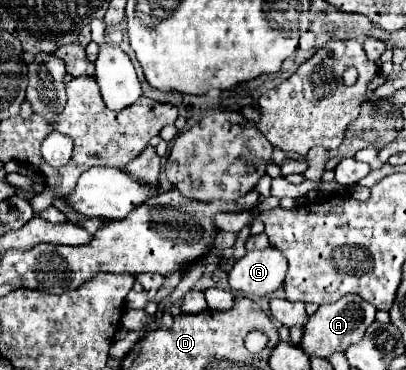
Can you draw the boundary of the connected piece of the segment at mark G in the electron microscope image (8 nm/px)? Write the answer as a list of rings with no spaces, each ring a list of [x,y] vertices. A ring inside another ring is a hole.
[[[249,250],[229,272],[229,286],[235,292],[267,296],[283,284],[285,274],[287,260],[279,250]]]

